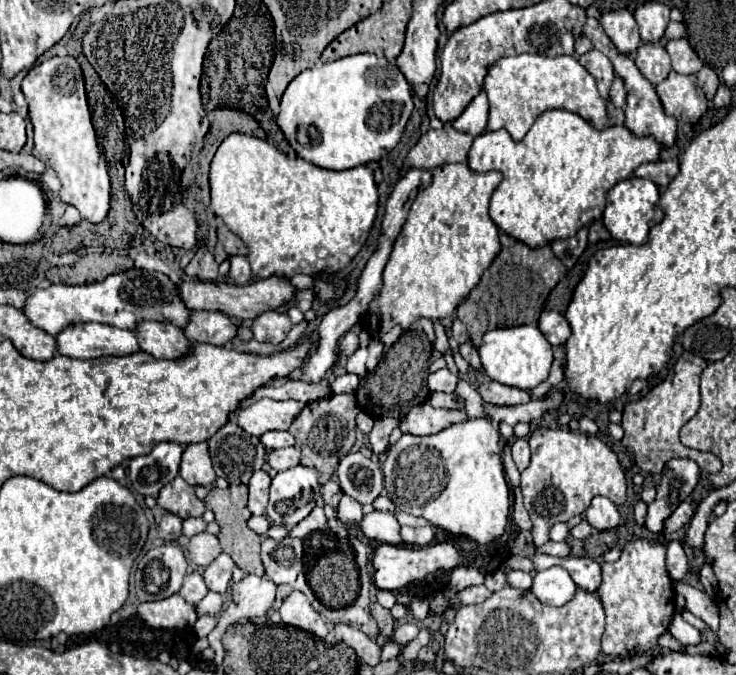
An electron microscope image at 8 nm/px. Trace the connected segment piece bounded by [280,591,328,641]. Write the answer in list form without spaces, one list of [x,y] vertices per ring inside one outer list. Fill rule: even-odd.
[[[294,591],[290,597],[286,597],[280,607],[280,615],[286,625],[294,625],[294,627],[308,631],[308,633],[316,635],[318,639],[326,641],[326,635],[328,635],[326,623],[318,615],[318,611],[308,603],[304,593]]]

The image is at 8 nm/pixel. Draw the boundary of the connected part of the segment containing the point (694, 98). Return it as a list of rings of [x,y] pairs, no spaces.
[[[670,71],[670,75],[656,85],[658,97],[666,115],[672,115],[686,123],[696,123],[708,109],[704,91],[696,85],[694,75],[680,75]]]

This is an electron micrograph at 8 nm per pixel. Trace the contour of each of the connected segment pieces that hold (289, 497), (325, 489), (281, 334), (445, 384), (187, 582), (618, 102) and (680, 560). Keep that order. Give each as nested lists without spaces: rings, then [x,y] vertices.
[[[304,465],[280,471],[270,485],[270,501],[266,515],[276,525],[292,529],[316,505],[320,497],[320,483],[316,471]]]
[[[330,479],[328,483],[322,485],[322,497],[324,497],[324,503],[328,503],[328,505],[332,505],[332,507],[338,507],[340,495],[342,495],[342,489],[340,489],[340,485],[338,485],[336,479]]]
[[[266,311],[252,321],[252,331],[256,341],[280,343],[286,339],[290,329],[292,329],[290,317],[280,311]]]
[[[440,369],[436,373],[432,373],[426,381],[430,391],[442,391],[442,393],[454,393],[458,383],[458,377],[452,375],[448,369]]]
[[[194,571],[194,573],[190,573],[190,575],[184,577],[184,585],[180,587],[178,593],[180,593],[188,603],[196,605],[196,603],[208,593],[208,587],[204,587],[204,579],[202,579],[202,575]]]
[[[616,77],[614,83],[612,83],[610,101],[614,103],[614,107],[624,107],[624,103],[626,103],[626,87],[624,87],[622,77]]]
[[[672,541],[668,545],[668,559],[666,559],[666,567],[672,579],[682,581],[682,577],[688,571],[688,559],[686,559],[686,551],[684,545],[680,541]]]

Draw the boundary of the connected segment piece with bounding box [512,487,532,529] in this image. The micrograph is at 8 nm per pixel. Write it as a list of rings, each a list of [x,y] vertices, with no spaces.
[[[520,487],[514,489],[514,497],[516,497],[516,501],[514,501],[514,513],[512,513],[514,523],[516,523],[520,529],[530,529],[530,527],[532,527],[532,521],[530,521],[530,517],[528,517],[528,511],[526,511],[524,505],[522,505],[522,491],[520,491]]]

